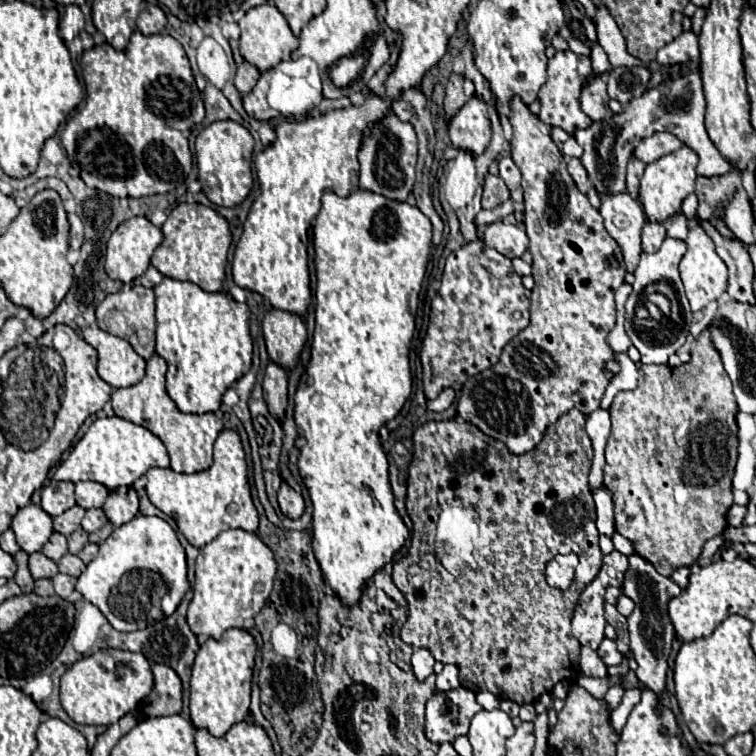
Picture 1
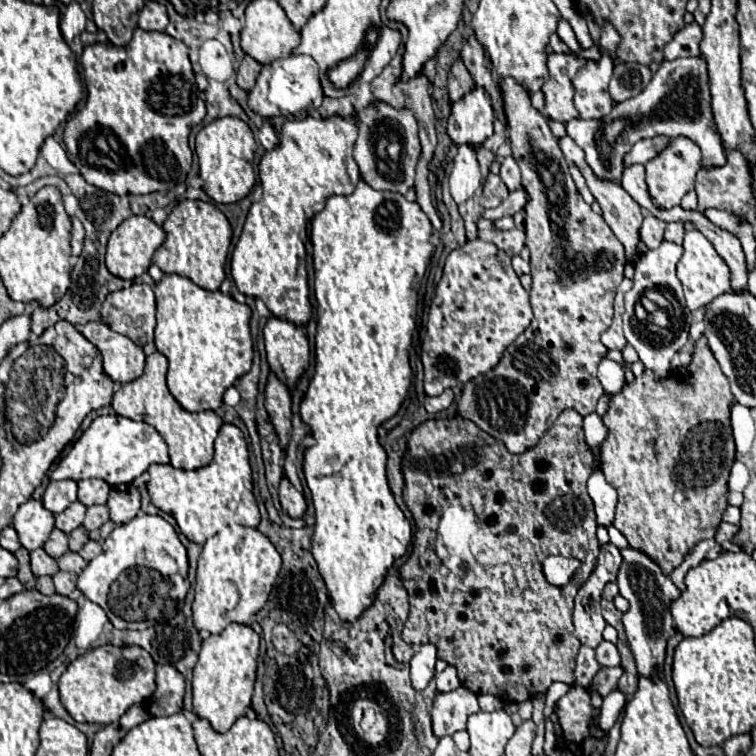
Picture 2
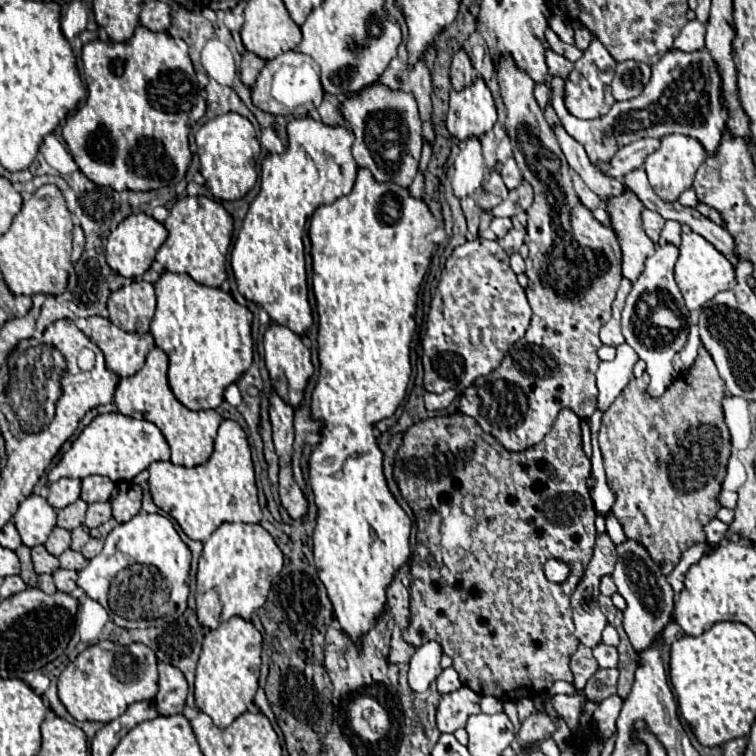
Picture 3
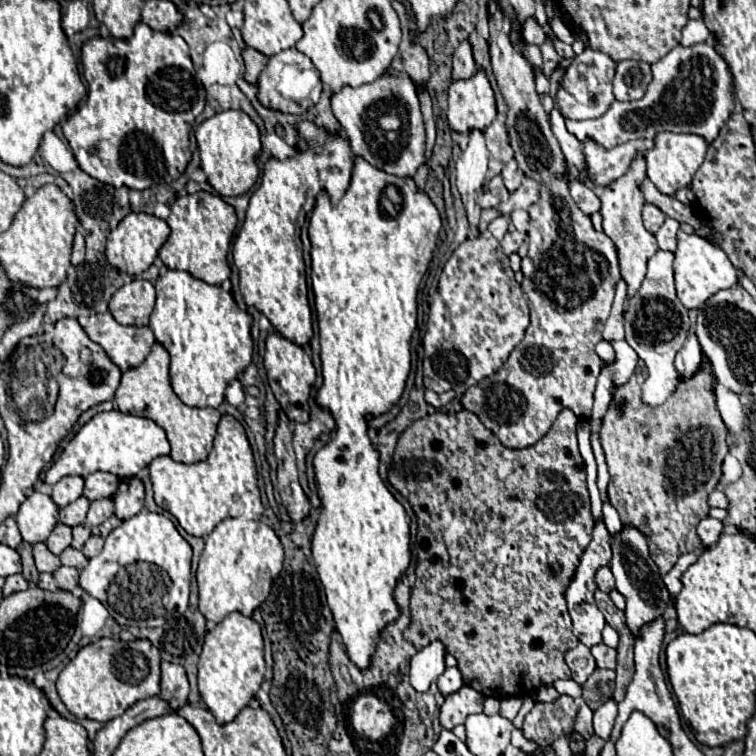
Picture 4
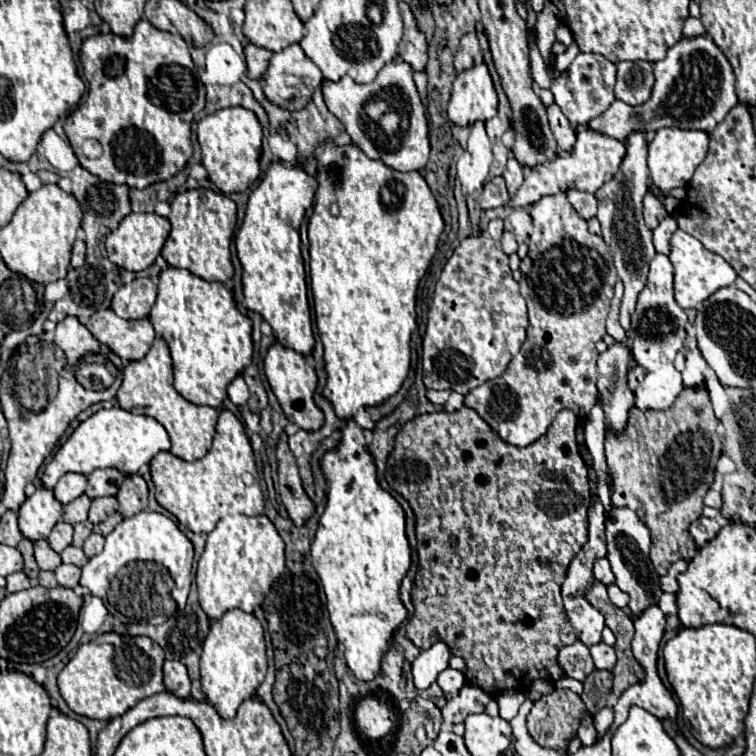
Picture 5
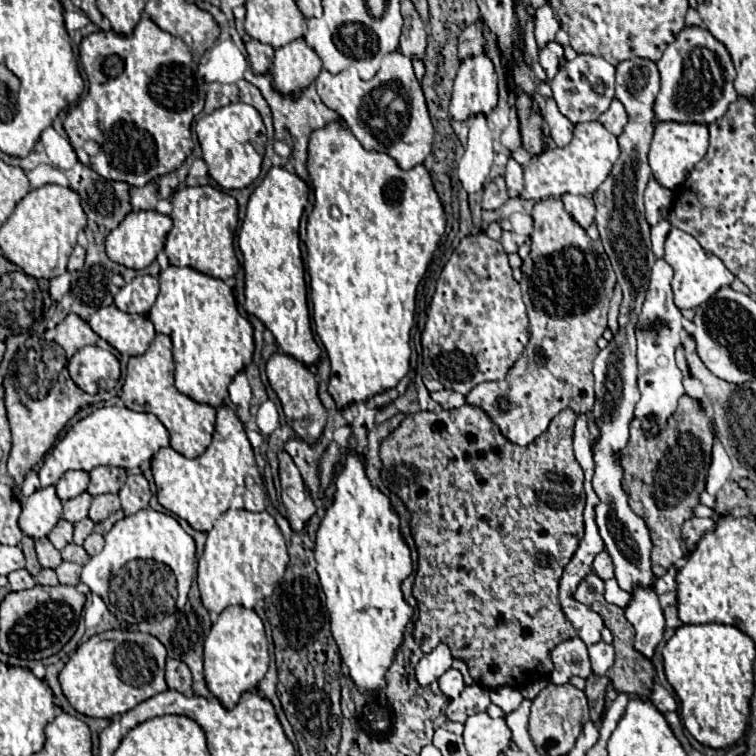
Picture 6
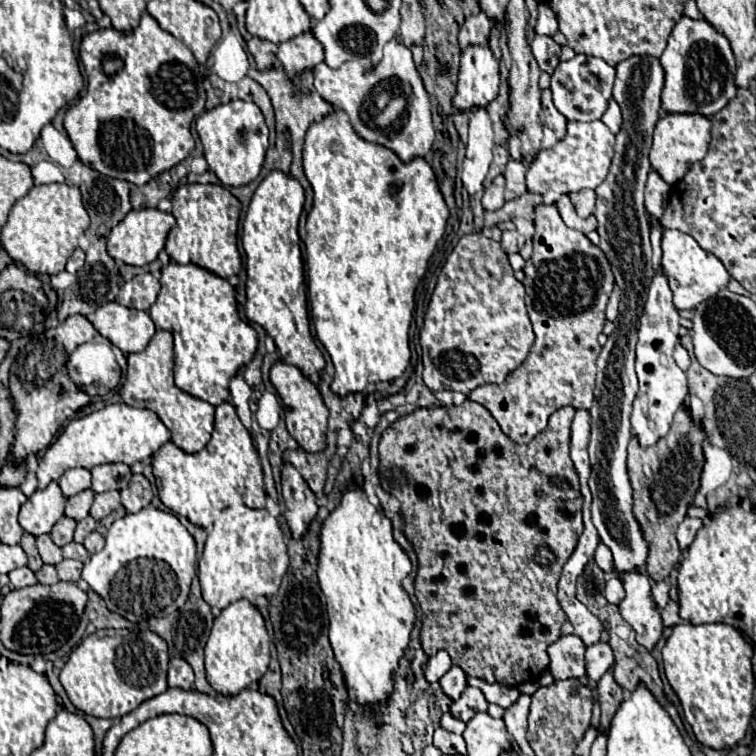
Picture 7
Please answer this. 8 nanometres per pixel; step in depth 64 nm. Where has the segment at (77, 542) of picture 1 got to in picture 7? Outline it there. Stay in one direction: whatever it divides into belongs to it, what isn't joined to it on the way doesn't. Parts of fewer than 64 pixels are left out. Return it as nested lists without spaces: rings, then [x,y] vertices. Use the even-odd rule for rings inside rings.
[[[86,516],[84,520],[78,522],[76,532],[74,532],[74,542],[84,542],[84,538],[96,528],[96,522],[92,520],[92,516]]]

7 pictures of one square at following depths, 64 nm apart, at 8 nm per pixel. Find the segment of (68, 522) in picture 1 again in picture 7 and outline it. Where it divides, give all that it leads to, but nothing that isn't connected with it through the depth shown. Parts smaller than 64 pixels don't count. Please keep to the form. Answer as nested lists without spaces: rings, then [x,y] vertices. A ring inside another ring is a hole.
[[[84,490],[84,492],[68,498],[66,500],[66,516],[76,522],[86,518],[90,512],[90,506],[92,506],[92,498],[94,498],[92,490]]]

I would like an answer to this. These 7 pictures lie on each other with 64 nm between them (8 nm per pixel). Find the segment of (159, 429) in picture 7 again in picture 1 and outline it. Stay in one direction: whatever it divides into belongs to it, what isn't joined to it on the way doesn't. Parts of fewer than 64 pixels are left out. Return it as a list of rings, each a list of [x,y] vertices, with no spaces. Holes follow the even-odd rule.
[[[106,416],[92,422],[88,432],[72,448],[68,458],[60,462],[54,478],[68,480],[74,484],[80,480],[92,480],[92,482],[104,484],[108,490],[114,490],[118,486],[132,486],[140,476],[144,476],[150,468],[156,468],[156,466],[158,468],[170,466],[168,452],[162,440],[138,424],[132,424],[118,416],[112,416],[112,418]]]

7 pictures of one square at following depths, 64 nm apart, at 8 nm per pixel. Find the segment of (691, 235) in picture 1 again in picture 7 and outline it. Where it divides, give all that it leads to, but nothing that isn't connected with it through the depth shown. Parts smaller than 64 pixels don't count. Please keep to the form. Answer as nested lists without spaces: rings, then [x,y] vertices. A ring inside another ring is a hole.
[[[664,230],[662,250],[664,250],[662,268],[668,274],[670,290],[674,292],[674,306],[678,310],[696,308],[700,302],[704,302],[706,298],[710,298],[718,290],[722,290],[732,278],[728,274],[728,270],[724,268],[724,264],[714,254],[702,250],[692,236],[688,236],[688,234],[680,232],[680,230]]]

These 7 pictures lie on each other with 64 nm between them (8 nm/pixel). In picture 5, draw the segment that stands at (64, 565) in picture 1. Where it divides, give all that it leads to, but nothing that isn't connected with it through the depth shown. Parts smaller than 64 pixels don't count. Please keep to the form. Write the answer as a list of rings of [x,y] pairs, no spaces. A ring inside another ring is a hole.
[[[76,546],[64,548],[64,550],[60,552],[60,556],[62,556],[62,562],[64,562],[64,564],[74,564],[74,566],[80,566],[80,568],[88,562],[86,554],[82,552],[82,548],[76,548]]]

